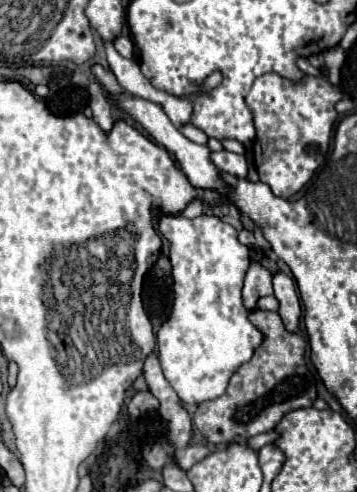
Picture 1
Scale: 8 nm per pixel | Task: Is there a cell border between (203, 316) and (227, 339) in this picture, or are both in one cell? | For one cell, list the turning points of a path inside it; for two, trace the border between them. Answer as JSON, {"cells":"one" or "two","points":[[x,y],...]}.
{"cells":"one","points":[[218,325]]}

